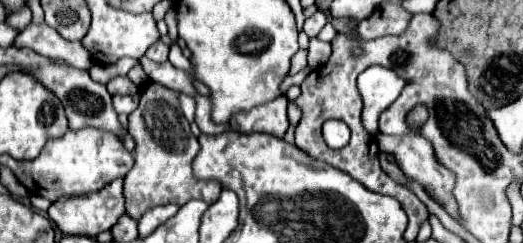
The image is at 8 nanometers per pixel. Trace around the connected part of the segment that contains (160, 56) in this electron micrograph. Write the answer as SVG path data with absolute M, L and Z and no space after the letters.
M161 39L157 43L153 43L149 47L149 51L145 53L149 59L155 59L155 61L167 61L167 55L169 55L169 45L163 43Z

